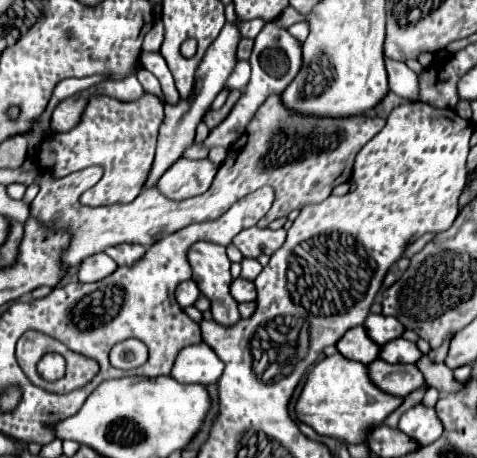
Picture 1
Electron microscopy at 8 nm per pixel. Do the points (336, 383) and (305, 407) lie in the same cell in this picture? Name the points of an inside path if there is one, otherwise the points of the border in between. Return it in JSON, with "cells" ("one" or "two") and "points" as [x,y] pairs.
{"cells":"one","points":[[304,406]]}

